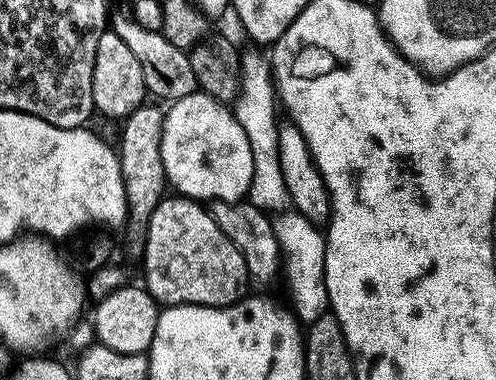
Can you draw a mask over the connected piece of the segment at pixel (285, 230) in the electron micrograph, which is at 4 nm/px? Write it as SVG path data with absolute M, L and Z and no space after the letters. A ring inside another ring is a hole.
M282 212L272 219L273 231L281 245L283 266L289 269L289 286L297 299L293 306L296 317L302 323L308 324L319 320L329 310L329 293L325 283L325 239L314 223L308 222L302 214Z

